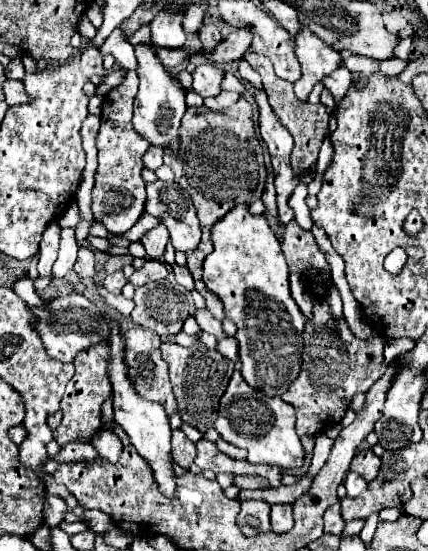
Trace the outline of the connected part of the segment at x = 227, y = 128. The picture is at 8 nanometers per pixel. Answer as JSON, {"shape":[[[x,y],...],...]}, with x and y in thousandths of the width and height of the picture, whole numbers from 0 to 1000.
{"shape":[[[558,180],[549,191],[521,201],[493,201],[479,191],[442,194],[418,230],[418,274],[400,278],[395,270],[386,270],[386,299],[409,310],[409,328],[442,347],[460,379],[460,394],[470,401],[474,430],[456,456],[437,456],[437,488],[446,492],[456,506],[456,525],[474,535],[484,561],[507,572],[507,579],[526,579],[516,564],[516,546],[470,508],[470,481],[474,470],[498,456],[498,408],[549,372],[582,372],[596,361],[610,361],[619,343],[624,314],[614,299],[610,260],[600,252],[596,223],[586,216],[586,191],[572,180]]]}

